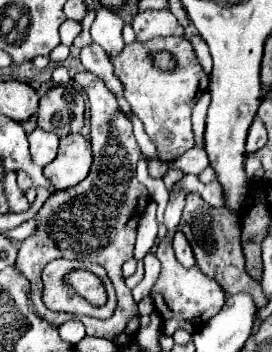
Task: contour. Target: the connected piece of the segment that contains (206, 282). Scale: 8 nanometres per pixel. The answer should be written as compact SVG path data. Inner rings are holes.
M162 238L162 242L158 244L158 250L156 250L156 256L162 264L162 270L160 270L156 284L152 286L150 298L154 302L156 312L162 316L162 332L166 336L172 336L178 328L184 328L190 334L198 332L212 316L216 316L216 312L220 312L220 308L226 302L226 294L214 280L204 276L200 272L200 268L190 268L190 270L184 268L176 260L172 242L168 238Z

